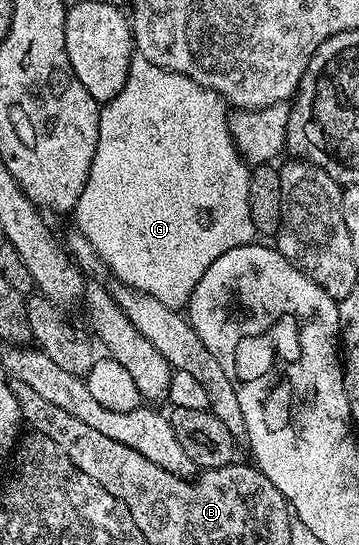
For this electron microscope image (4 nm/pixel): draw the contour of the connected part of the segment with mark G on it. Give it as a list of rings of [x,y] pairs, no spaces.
[[[133,56],[124,89],[118,91],[114,99],[103,102],[98,123],[98,147],[94,151],[94,163],[90,163],[90,175],[86,179],[86,187],[82,187],[82,195],[74,210],[75,228],[93,244],[94,251],[107,265],[107,272],[117,282],[153,296],[159,303],[164,303],[166,307],[177,311],[187,306],[194,287],[198,287],[198,279],[206,275],[206,267],[210,267],[210,263],[214,263],[218,255],[226,255],[226,251],[234,251],[234,247],[253,244],[257,236],[250,215],[250,166],[247,161],[241,159],[240,152],[236,150],[236,144],[232,141],[228,130],[229,112],[230,106],[223,97],[194,83],[194,79],[158,67],[145,57]]]

